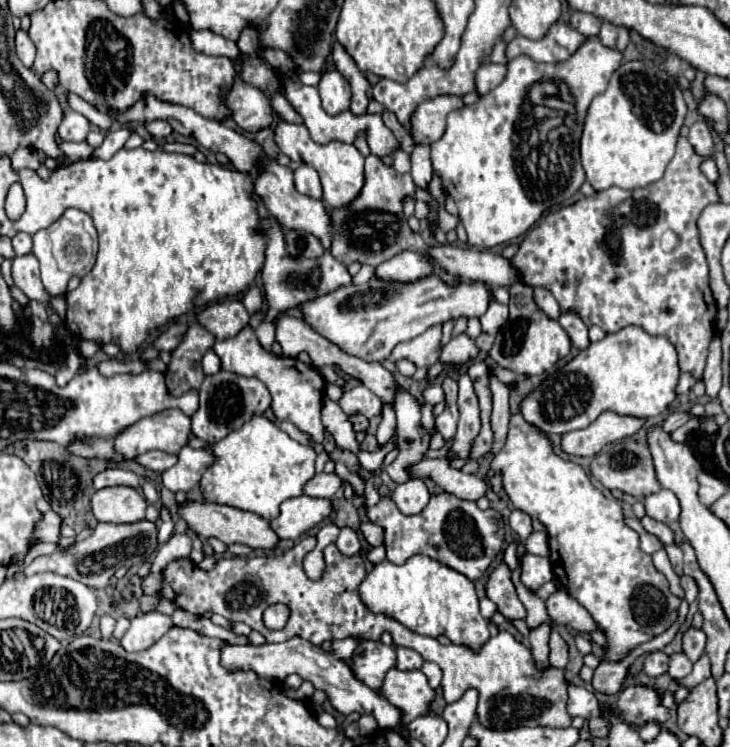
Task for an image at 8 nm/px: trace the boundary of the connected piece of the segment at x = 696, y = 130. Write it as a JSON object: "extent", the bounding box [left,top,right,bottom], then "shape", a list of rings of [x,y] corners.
{"extent":[688,119,712,155],"shape":[[[704,119],[696,121],[692,127],[690,127],[690,133],[688,133],[688,139],[692,143],[692,147],[700,153],[700,155],[712,155],[712,131],[708,127],[708,123]]]}

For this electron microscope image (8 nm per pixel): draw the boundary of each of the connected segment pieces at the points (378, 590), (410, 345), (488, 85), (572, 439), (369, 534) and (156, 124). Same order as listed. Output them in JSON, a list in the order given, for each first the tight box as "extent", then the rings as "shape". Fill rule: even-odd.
[{"extent":[360,555,490,651],"shape":[[[412,555],[404,565],[390,561],[374,565],[360,583],[360,597],[372,613],[388,615],[420,635],[446,635],[452,643],[462,643],[476,651],[490,637],[488,621],[480,615],[474,581],[428,555]]]},{"extent":[390,327,440,367],"shape":[[[430,327],[422,335],[406,343],[398,343],[390,355],[390,361],[396,363],[400,359],[408,359],[416,363],[416,367],[430,367],[440,359],[440,337],[440,327]]]},{"extent":[476,63,506,95],"shape":[[[484,63],[476,71],[476,93],[484,95],[490,89],[494,89],[498,83],[502,83],[506,75],[506,65],[496,65],[496,63]]]},{"extent":[562,411,644,457],"shape":[[[606,411],[594,423],[590,423],[586,429],[564,433],[562,449],[570,455],[592,457],[604,445],[630,437],[630,435],[638,433],[642,427],[644,427],[644,419],[640,419],[640,417],[618,415],[618,413]]]},{"extent":[360,523,384,545],"shape":[[[362,523],[360,525],[360,531],[364,533],[364,537],[366,537],[366,541],[370,543],[370,545],[382,545],[382,533],[384,533],[384,529],[382,527],[378,527],[378,525],[374,525],[374,523]]]},{"extent":[146,121,172,139],"shape":[[[152,121],[152,123],[146,123],[146,129],[152,133],[154,139],[166,139],[170,133],[172,133],[172,127],[168,121]]]}]

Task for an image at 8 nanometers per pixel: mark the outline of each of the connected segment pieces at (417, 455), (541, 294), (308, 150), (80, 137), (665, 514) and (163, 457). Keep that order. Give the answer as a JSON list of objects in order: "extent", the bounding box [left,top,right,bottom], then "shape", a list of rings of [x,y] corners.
[{"extent":[386,385,430,483],"shape":[[[396,385],[394,411],[398,419],[396,435],[398,435],[400,453],[394,459],[394,463],[386,467],[386,471],[396,483],[404,483],[410,479],[406,467],[422,459],[422,455],[428,451],[430,437],[420,423],[420,401],[414,395],[410,395],[406,389],[402,389],[400,385]]]},{"extent":[534,287,560,319],"shape":[[[536,287],[534,289],[534,301],[536,305],[550,317],[550,319],[558,319],[560,317],[560,307],[558,301],[550,295],[550,291],[546,291],[544,287]]]},{"extent":[274,119,366,209],"shape":[[[280,119],[274,127],[274,141],[280,147],[280,151],[284,155],[288,155],[292,161],[298,163],[306,163],[310,167],[314,167],[322,179],[322,187],[324,187],[324,197],[322,201],[328,207],[334,209],[342,209],[346,205],[350,205],[362,191],[366,177],[364,177],[364,157],[360,155],[360,151],[354,145],[348,143],[338,143],[338,141],[330,141],[326,145],[318,145],[310,139],[310,133],[306,129],[306,125],[298,125],[298,123],[288,123],[284,119]]]},{"extent":[58,111,90,141],"shape":[[[68,111],[60,123],[58,135],[64,141],[84,141],[88,131],[90,131],[90,121],[76,111]]]},{"extent":[644,489,680,525],"shape":[[[660,489],[660,491],[644,497],[644,505],[646,505],[646,515],[660,523],[668,525],[672,521],[678,521],[680,503],[678,503],[676,495],[668,489]]]},{"extent":[136,451,178,471],"shape":[[[148,451],[140,457],[136,457],[144,467],[152,469],[152,471],[166,471],[170,467],[174,467],[178,463],[178,455],[170,455],[170,453],[164,453],[164,451]]]}]

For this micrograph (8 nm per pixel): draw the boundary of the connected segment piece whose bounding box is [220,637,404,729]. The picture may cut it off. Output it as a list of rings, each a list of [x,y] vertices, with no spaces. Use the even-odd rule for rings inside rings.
[[[290,639],[284,643],[276,643],[276,645],[234,645],[230,641],[224,641],[220,647],[220,663],[222,667],[226,667],[230,673],[236,671],[254,671],[256,675],[270,679],[270,681],[284,681],[288,675],[298,673],[302,679],[310,681],[316,689],[322,689],[330,703],[334,705],[336,711],[340,711],[342,715],[350,715],[354,711],[358,711],[360,715],[364,713],[372,713],[376,717],[376,723],[380,729],[394,729],[398,725],[402,725],[402,711],[398,707],[394,707],[384,695],[380,695],[378,691],[370,689],[368,685],[360,683],[350,667],[344,663],[344,659],[348,659],[358,647],[356,639],[342,639],[342,641],[334,641],[332,649],[334,653],[324,653],[320,647],[312,645],[306,639]]]

